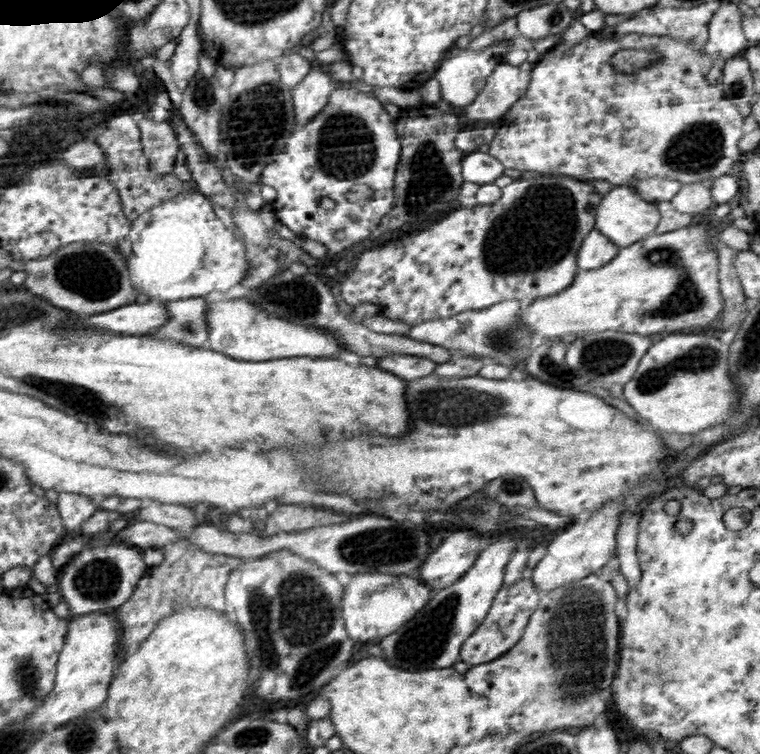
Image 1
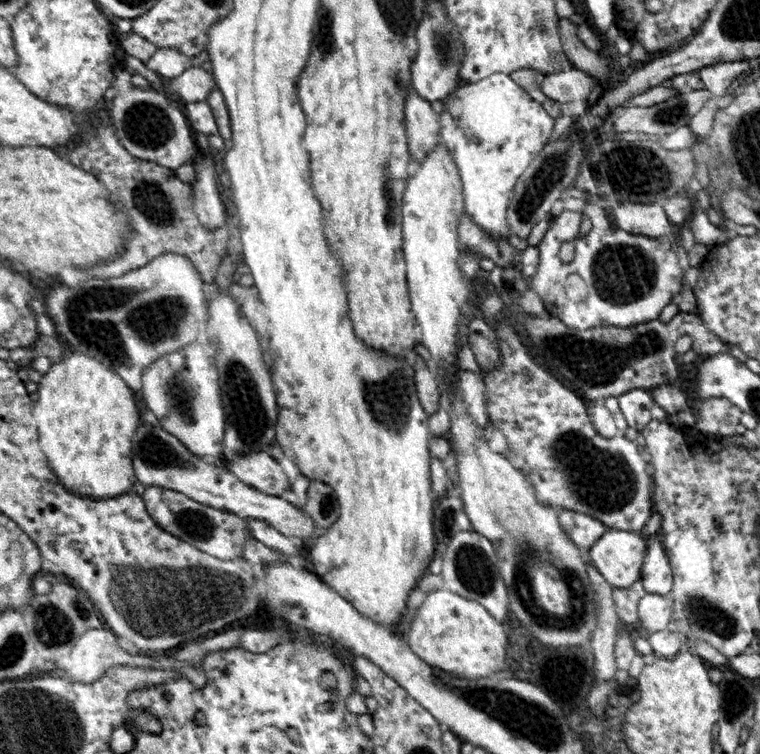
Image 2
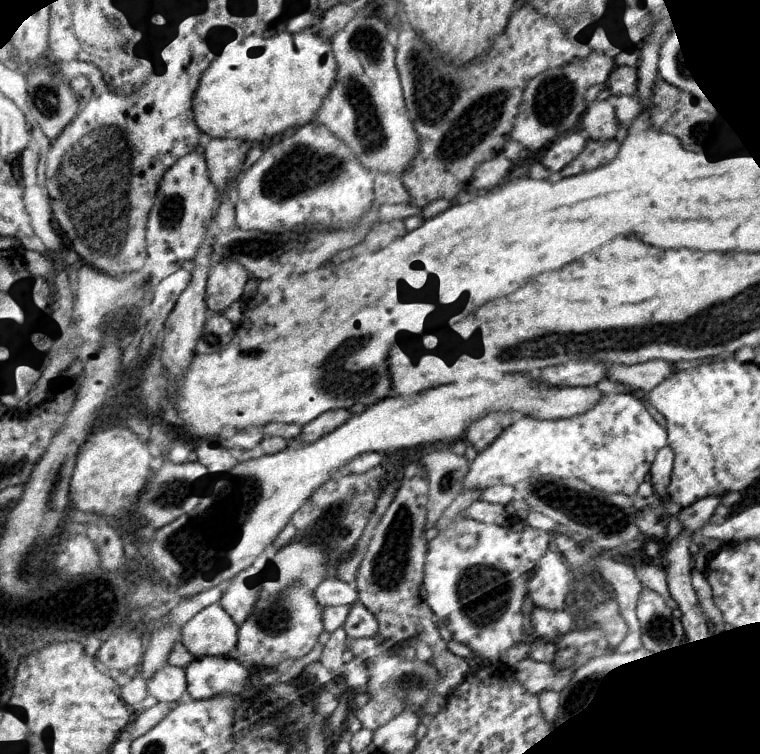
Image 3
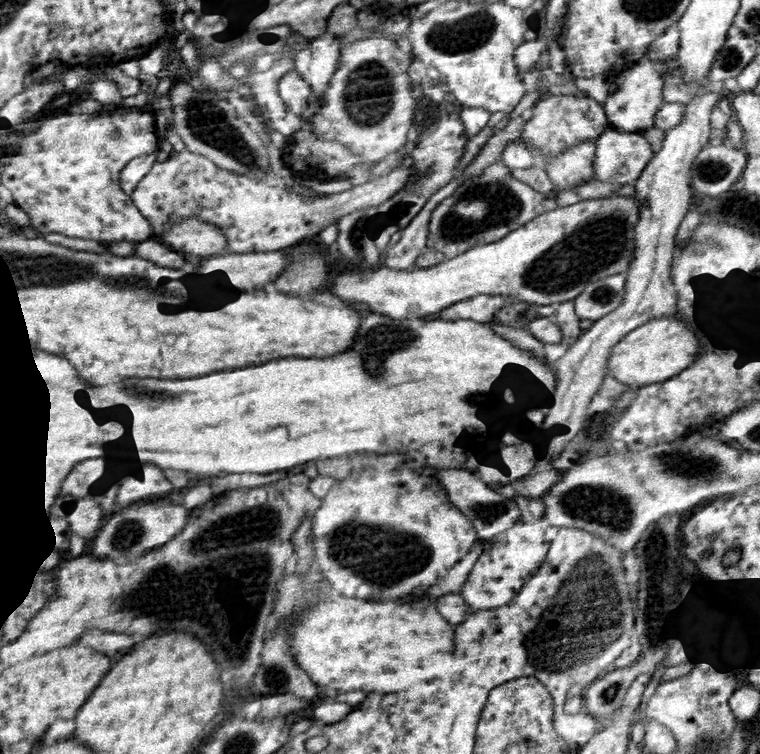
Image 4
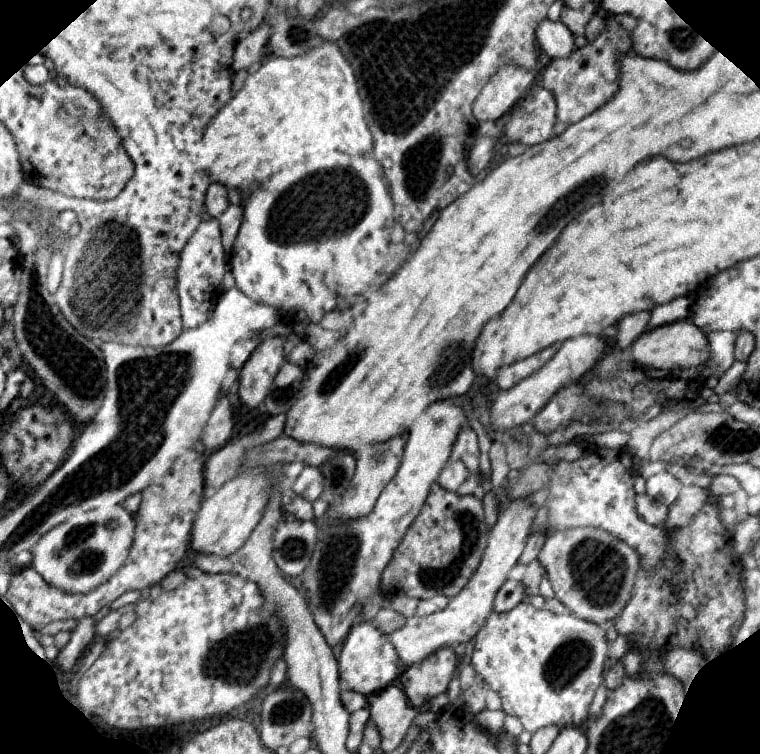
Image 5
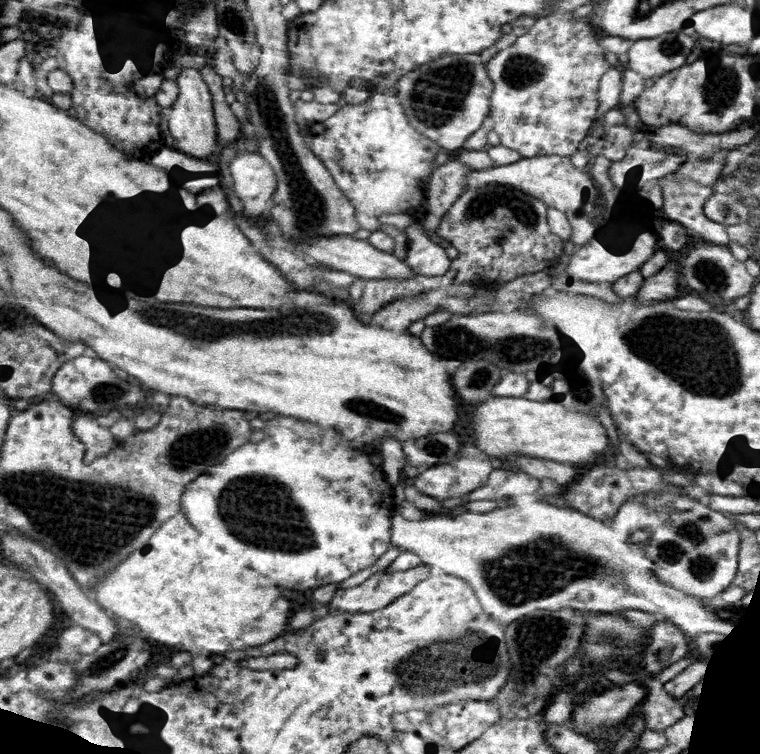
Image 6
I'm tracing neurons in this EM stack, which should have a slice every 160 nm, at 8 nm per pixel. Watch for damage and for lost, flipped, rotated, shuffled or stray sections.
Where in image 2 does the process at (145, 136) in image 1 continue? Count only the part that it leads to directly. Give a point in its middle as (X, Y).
(573, 85)

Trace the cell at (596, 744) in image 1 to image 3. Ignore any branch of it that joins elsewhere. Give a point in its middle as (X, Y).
(14, 128)

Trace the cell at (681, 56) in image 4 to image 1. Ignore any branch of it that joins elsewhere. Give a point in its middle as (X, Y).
(727, 40)

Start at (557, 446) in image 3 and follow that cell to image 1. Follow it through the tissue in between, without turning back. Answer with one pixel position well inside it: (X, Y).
(181, 251)

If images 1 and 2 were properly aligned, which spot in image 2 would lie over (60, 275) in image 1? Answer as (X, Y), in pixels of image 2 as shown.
(436, 19)

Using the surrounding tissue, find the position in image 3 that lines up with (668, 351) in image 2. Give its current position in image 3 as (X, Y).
(417, 648)

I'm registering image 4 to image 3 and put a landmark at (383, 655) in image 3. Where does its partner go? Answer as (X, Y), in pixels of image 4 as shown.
(475, 75)

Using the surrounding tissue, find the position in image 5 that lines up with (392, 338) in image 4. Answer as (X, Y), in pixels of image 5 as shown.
(429, 384)

